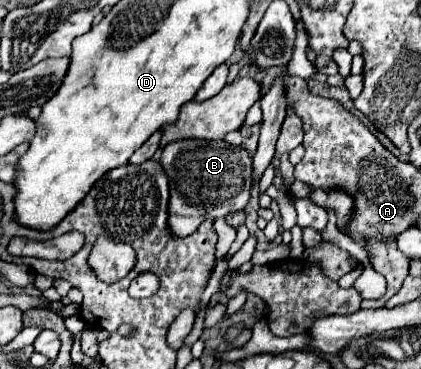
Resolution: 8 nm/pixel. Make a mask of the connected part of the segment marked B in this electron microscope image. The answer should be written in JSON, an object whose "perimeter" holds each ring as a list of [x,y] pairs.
{"perimeter":[[[182,139],[164,147],[160,163],[170,179],[168,229],[174,235],[190,235],[206,217],[224,217],[232,211],[244,209],[250,201],[252,159],[248,151],[242,147],[234,147],[226,141]]]}

